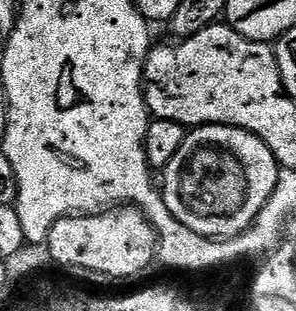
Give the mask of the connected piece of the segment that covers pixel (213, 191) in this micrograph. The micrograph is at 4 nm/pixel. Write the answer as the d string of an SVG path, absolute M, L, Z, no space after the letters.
M203 123L201 127L187 130L180 149L176 149L176 157L172 157L172 161L168 161L168 165L161 172L162 200L168 205L172 217L188 225L188 229L209 239L233 239L247 231L264 209L276 187L279 170L274 154L270 152L268 145L264 145L264 141L260 141L260 137L239 127Z

